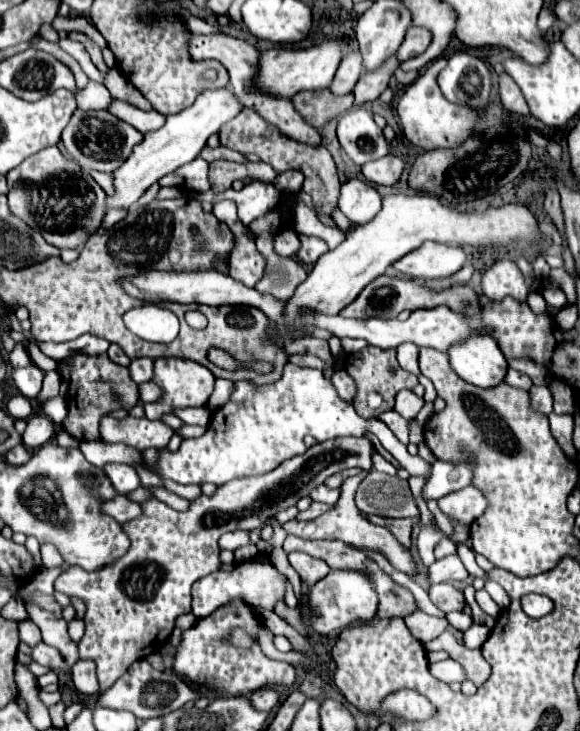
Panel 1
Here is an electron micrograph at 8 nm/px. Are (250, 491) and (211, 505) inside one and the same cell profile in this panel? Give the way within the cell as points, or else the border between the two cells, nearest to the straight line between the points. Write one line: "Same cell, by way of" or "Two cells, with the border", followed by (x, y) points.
Same cell, by way of (232, 506)

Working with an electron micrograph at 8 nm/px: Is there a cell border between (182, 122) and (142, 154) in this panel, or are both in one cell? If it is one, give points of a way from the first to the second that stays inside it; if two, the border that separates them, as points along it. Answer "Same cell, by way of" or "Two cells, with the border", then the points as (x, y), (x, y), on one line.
Same cell, by way of (163, 140)

